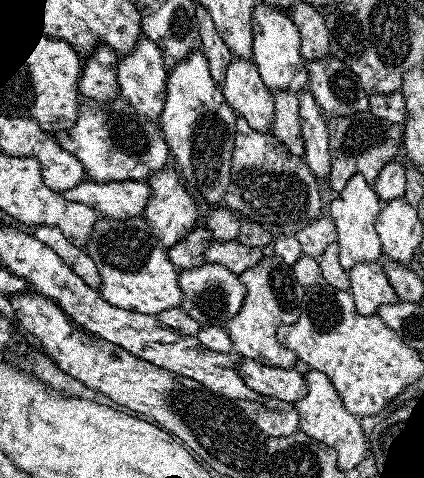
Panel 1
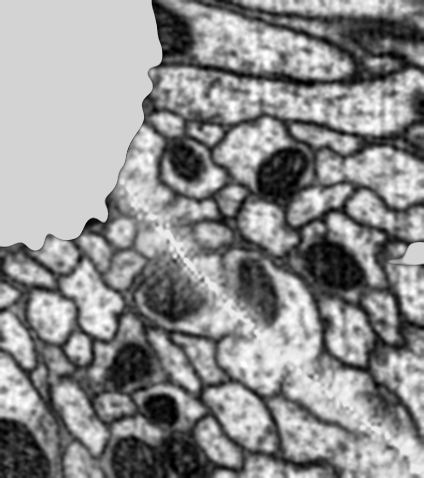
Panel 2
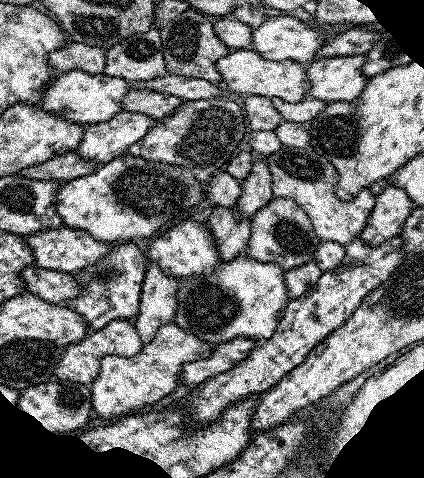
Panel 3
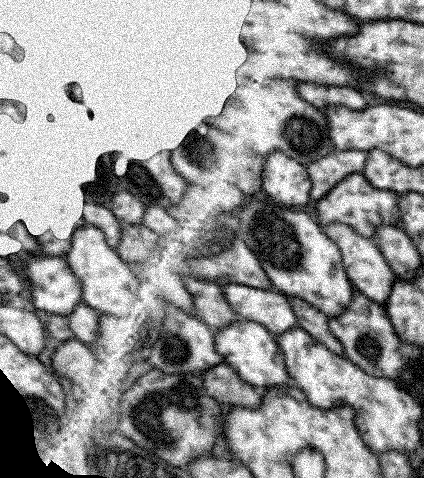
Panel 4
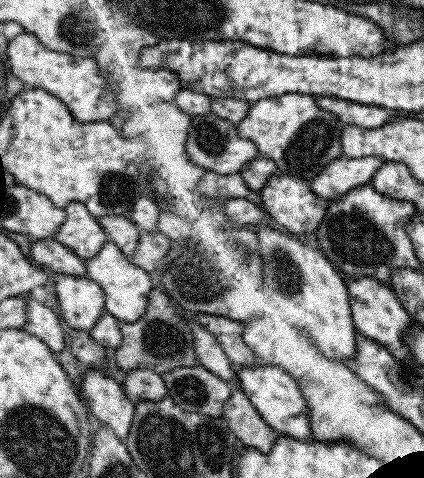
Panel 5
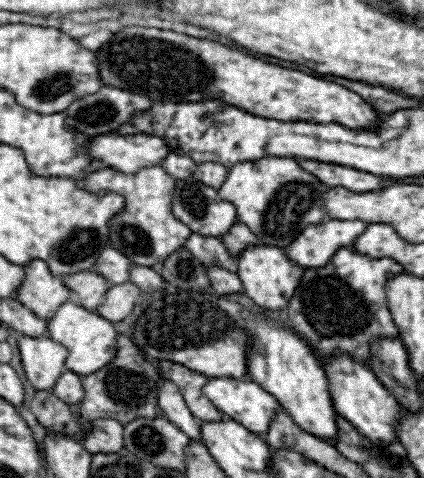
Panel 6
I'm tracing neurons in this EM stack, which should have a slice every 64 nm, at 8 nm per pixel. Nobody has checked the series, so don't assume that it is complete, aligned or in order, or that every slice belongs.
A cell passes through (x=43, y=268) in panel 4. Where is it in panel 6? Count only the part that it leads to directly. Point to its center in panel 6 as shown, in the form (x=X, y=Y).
(x=43, y=360)

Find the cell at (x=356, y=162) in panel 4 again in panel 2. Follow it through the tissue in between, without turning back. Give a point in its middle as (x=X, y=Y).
(x=311, y=202)

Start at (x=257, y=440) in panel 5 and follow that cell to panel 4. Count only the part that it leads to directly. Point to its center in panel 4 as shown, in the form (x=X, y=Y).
(x=219, y=381)

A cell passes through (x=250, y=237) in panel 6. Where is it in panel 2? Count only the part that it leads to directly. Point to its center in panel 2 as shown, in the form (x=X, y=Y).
(x=229, y=199)

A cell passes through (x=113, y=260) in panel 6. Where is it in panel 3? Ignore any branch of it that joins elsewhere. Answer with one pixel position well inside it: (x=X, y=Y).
(x=292, y=135)

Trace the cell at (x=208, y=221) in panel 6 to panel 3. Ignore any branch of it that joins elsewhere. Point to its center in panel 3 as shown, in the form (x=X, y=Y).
(x=289, y=234)

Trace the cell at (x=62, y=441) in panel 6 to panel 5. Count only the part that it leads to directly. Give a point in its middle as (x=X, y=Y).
(x=108, y=403)

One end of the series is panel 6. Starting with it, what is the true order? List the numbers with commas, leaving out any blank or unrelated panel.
6, 5, 2, 1, 3, 4

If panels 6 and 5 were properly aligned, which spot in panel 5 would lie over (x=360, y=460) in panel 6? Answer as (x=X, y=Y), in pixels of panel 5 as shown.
(x=385, y=382)

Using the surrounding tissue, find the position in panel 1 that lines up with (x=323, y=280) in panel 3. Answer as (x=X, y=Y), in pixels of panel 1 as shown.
(x=189, y=342)

